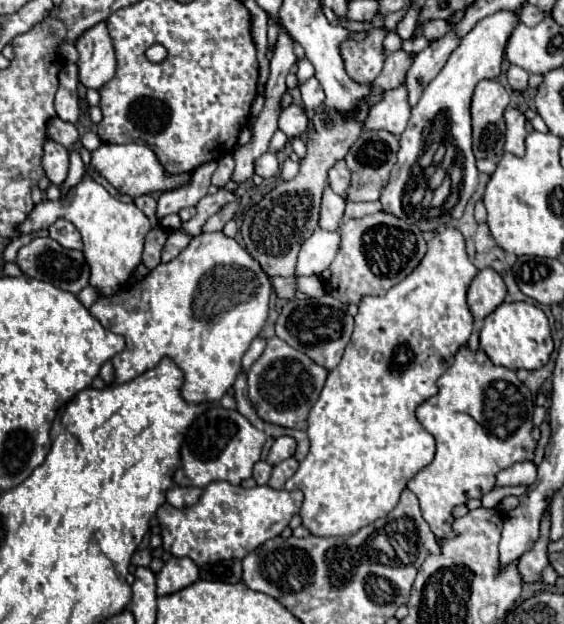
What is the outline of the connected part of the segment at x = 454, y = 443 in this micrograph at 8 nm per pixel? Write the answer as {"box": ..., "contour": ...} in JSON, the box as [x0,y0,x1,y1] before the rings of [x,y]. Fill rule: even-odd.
{"box":[407,345,537,537],"contour":[[[467,345],[457,351],[453,365],[437,379],[437,385],[439,393],[417,407],[419,423],[437,441],[437,453],[429,465],[409,479],[407,489],[417,495],[423,519],[429,523],[431,531],[437,537],[451,537],[451,509],[455,505],[465,505],[467,499],[481,499],[489,493],[495,485],[495,473],[521,461],[533,461],[537,447],[537,441],[531,437],[535,403],[531,391],[517,379],[515,371],[493,365],[481,349],[471,351]]]}

